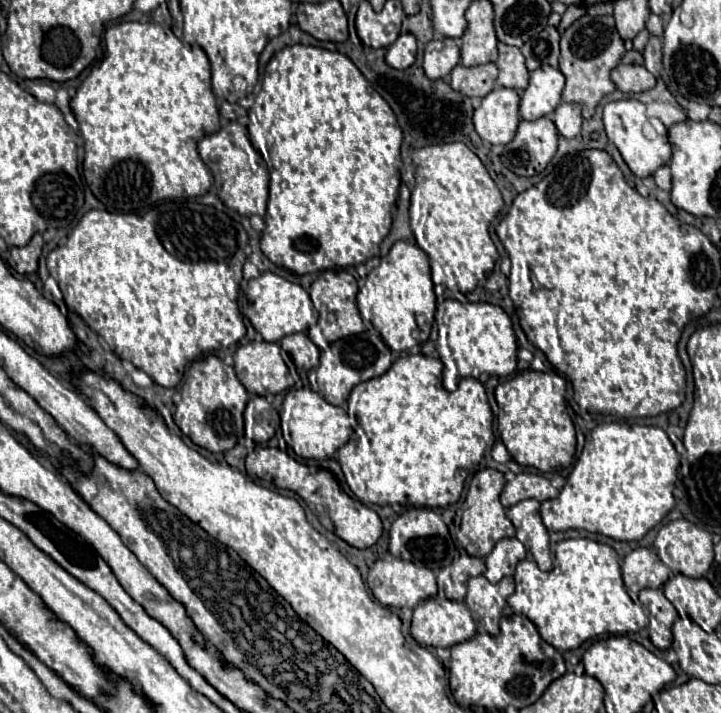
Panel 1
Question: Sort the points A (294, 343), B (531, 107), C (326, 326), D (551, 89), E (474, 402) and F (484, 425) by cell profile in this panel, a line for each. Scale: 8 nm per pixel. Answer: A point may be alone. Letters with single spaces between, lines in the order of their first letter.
A
B D
C
E F

